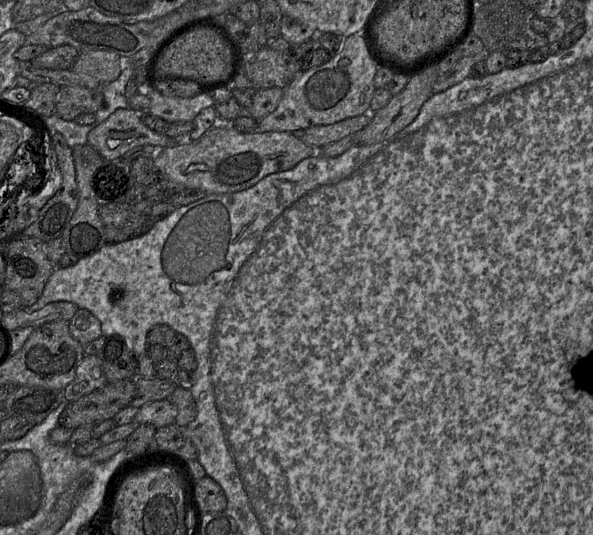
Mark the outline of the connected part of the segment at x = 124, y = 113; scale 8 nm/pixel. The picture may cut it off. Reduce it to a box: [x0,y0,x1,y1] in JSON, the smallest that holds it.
[87,107,181,161]

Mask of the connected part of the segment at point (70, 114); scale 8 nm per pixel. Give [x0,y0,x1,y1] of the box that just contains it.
[55,86,102,121]

